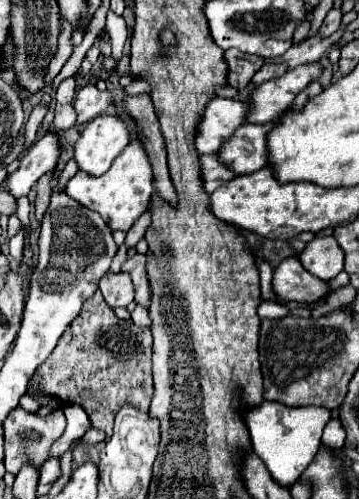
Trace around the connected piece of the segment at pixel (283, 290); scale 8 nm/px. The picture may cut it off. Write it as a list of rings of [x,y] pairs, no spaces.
[[[296,257],[284,259],[274,269],[272,283],[278,297],[286,301],[296,301],[296,303],[316,303],[320,299],[326,299],[332,293],[328,283],[308,273]]]

